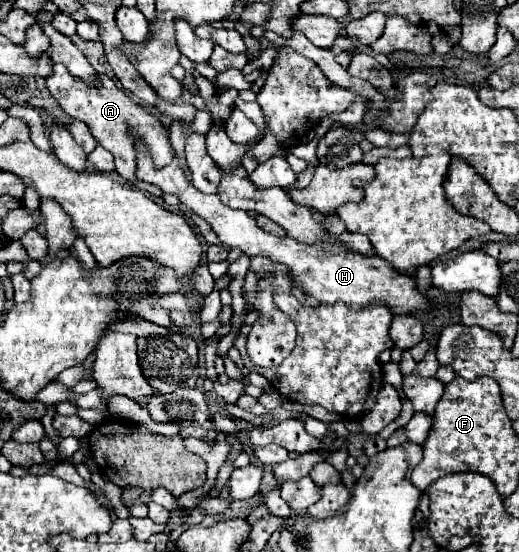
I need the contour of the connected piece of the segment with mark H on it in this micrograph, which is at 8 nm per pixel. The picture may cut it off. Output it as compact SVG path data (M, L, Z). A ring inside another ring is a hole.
M138 144L138 178L144 182L150 182L158 186L166 194L178 196L182 204L192 208L200 218L204 218L212 230L218 234L222 244L226 248L242 248L244 254L252 256L268 256L272 262L282 262L290 268L290 274L294 278L294 284L302 284L306 294L312 294L322 304L336 304L344 302L354 310L368 308L370 304L384 304L392 310L392 314L412 314L416 310L430 308L430 302L418 292L416 280L396 272L386 260L380 260L378 256L364 256L356 250L348 250L338 236L328 238L324 246L308 246L302 242L296 242L290 236L278 238L268 234L266 230L258 228L256 220L244 212L244 210L232 210L226 204L220 202L218 194L202 194L198 192L184 176L184 170L180 168L178 158L162 170L156 170L152 166L152 158L148 156L148 150L144 144Z

